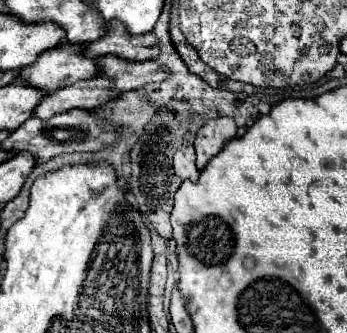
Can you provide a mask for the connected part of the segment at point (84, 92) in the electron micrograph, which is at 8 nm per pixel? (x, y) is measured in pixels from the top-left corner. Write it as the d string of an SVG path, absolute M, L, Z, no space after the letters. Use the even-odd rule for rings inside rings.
M90 78L44 96L32 114L38 116L40 120L48 120L54 114L72 108L82 108L82 110L98 108L112 98L116 98L116 94L108 94L108 82L104 82L104 78Z

